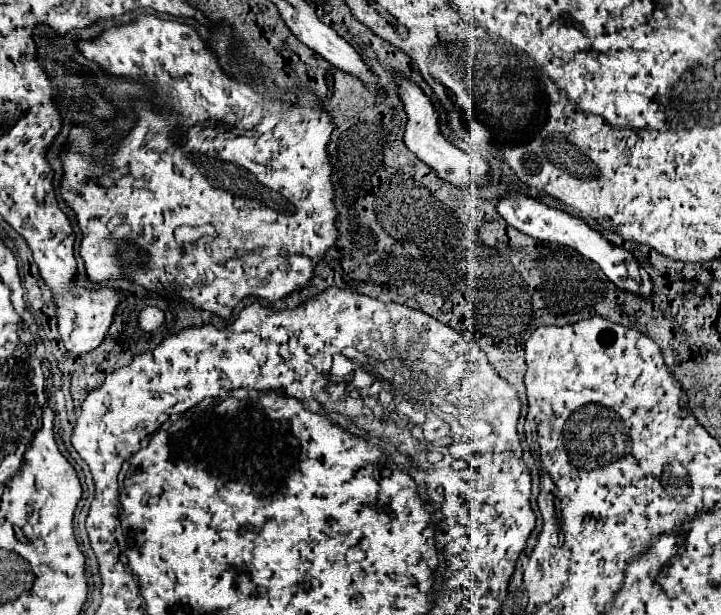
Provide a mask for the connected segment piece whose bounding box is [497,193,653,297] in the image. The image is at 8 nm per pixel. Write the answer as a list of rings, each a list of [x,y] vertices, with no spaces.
[[[505,193],[501,195],[501,199],[497,201],[497,213],[515,229],[519,229],[521,233],[525,235],[531,235],[535,239],[541,239],[541,241],[551,241],[551,243],[563,243],[571,249],[575,249],[577,253],[581,253],[583,257],[595,261],[603,273],[615,283],[619,285],[621,289],[627,289],[631,293],[637,293],[637,295],[643,295],[643,297],[649,297],[653,291],[651,291],[651,279],[647,275],[647,271],[643,267],[639,267],[639,279],[633,279],[629,275],[629,269],[627,269],[627,261],[635,261],[635,257],[621,249],[621,247],[615,247],[611,245],[607,239],[599,237],[599,233],[595,229],[591,229],[583,219],[575,217],[575,215],[569,215],[567,211],[561,211],[561,209],[555,209],[555,207],[549,207],[529,195],[523,195],[523,193]]]

